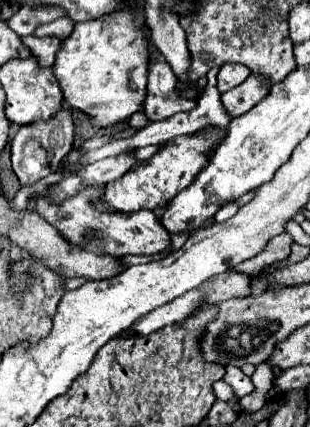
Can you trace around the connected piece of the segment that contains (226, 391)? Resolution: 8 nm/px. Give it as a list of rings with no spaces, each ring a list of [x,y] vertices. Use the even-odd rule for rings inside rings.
[[[223,379],[213,384],[214,395],[216,399],[227,401],[227,403],[233,403],[233,401],[239,401],[239,397],[233,393],[231,385],[227,385]]]

